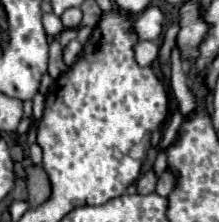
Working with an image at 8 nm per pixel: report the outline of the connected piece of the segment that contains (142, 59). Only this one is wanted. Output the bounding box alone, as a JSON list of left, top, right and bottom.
[134,41,158,65]

